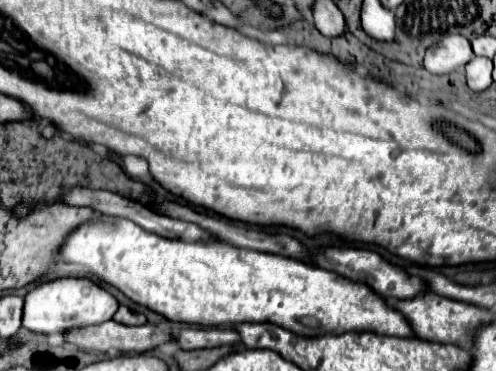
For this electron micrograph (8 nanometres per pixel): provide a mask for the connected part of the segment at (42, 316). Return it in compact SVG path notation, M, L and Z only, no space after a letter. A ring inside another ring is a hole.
M58 278L52 282L44 282L30 290L24 298L24 314L22 326L38 332L38 334L64 334L72 328L96 326L110 320L118 310L118 302L104 288L94 284L88 278Z

